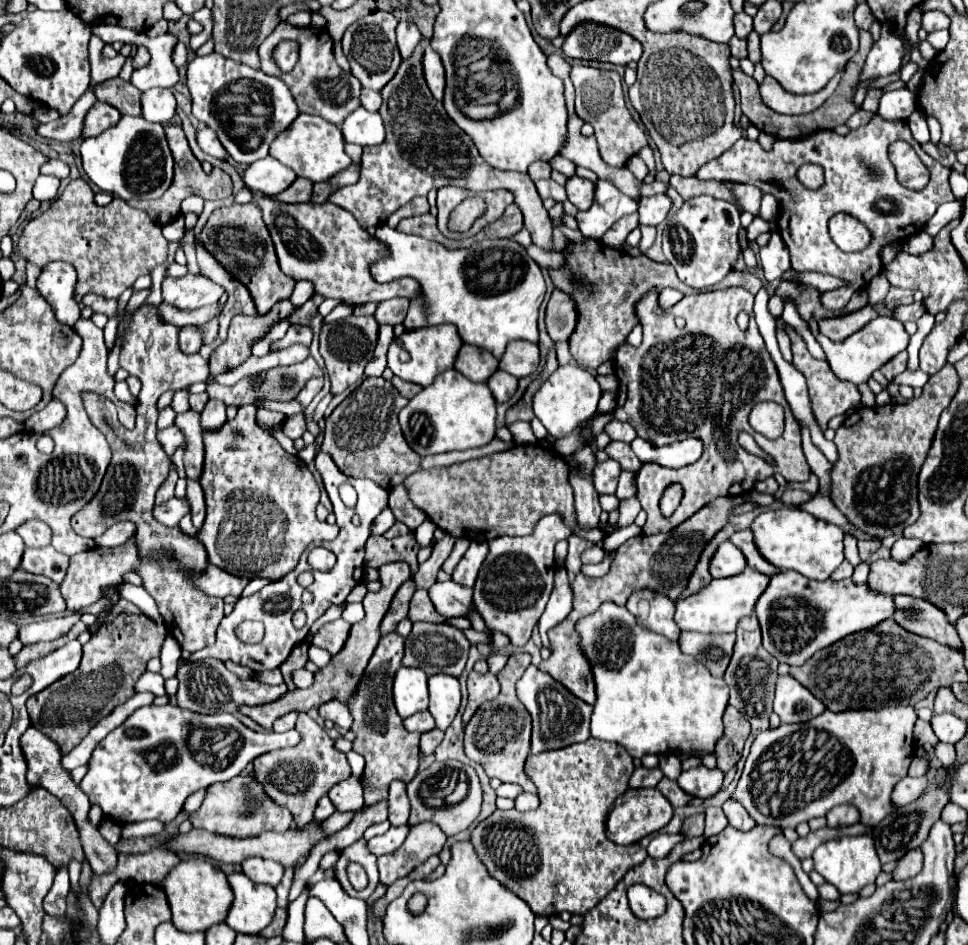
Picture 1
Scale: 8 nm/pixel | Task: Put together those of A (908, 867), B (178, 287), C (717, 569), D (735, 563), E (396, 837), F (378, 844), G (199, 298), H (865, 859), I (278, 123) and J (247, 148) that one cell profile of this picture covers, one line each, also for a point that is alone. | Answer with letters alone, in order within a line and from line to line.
A
B G
C D
E F
H
I J

